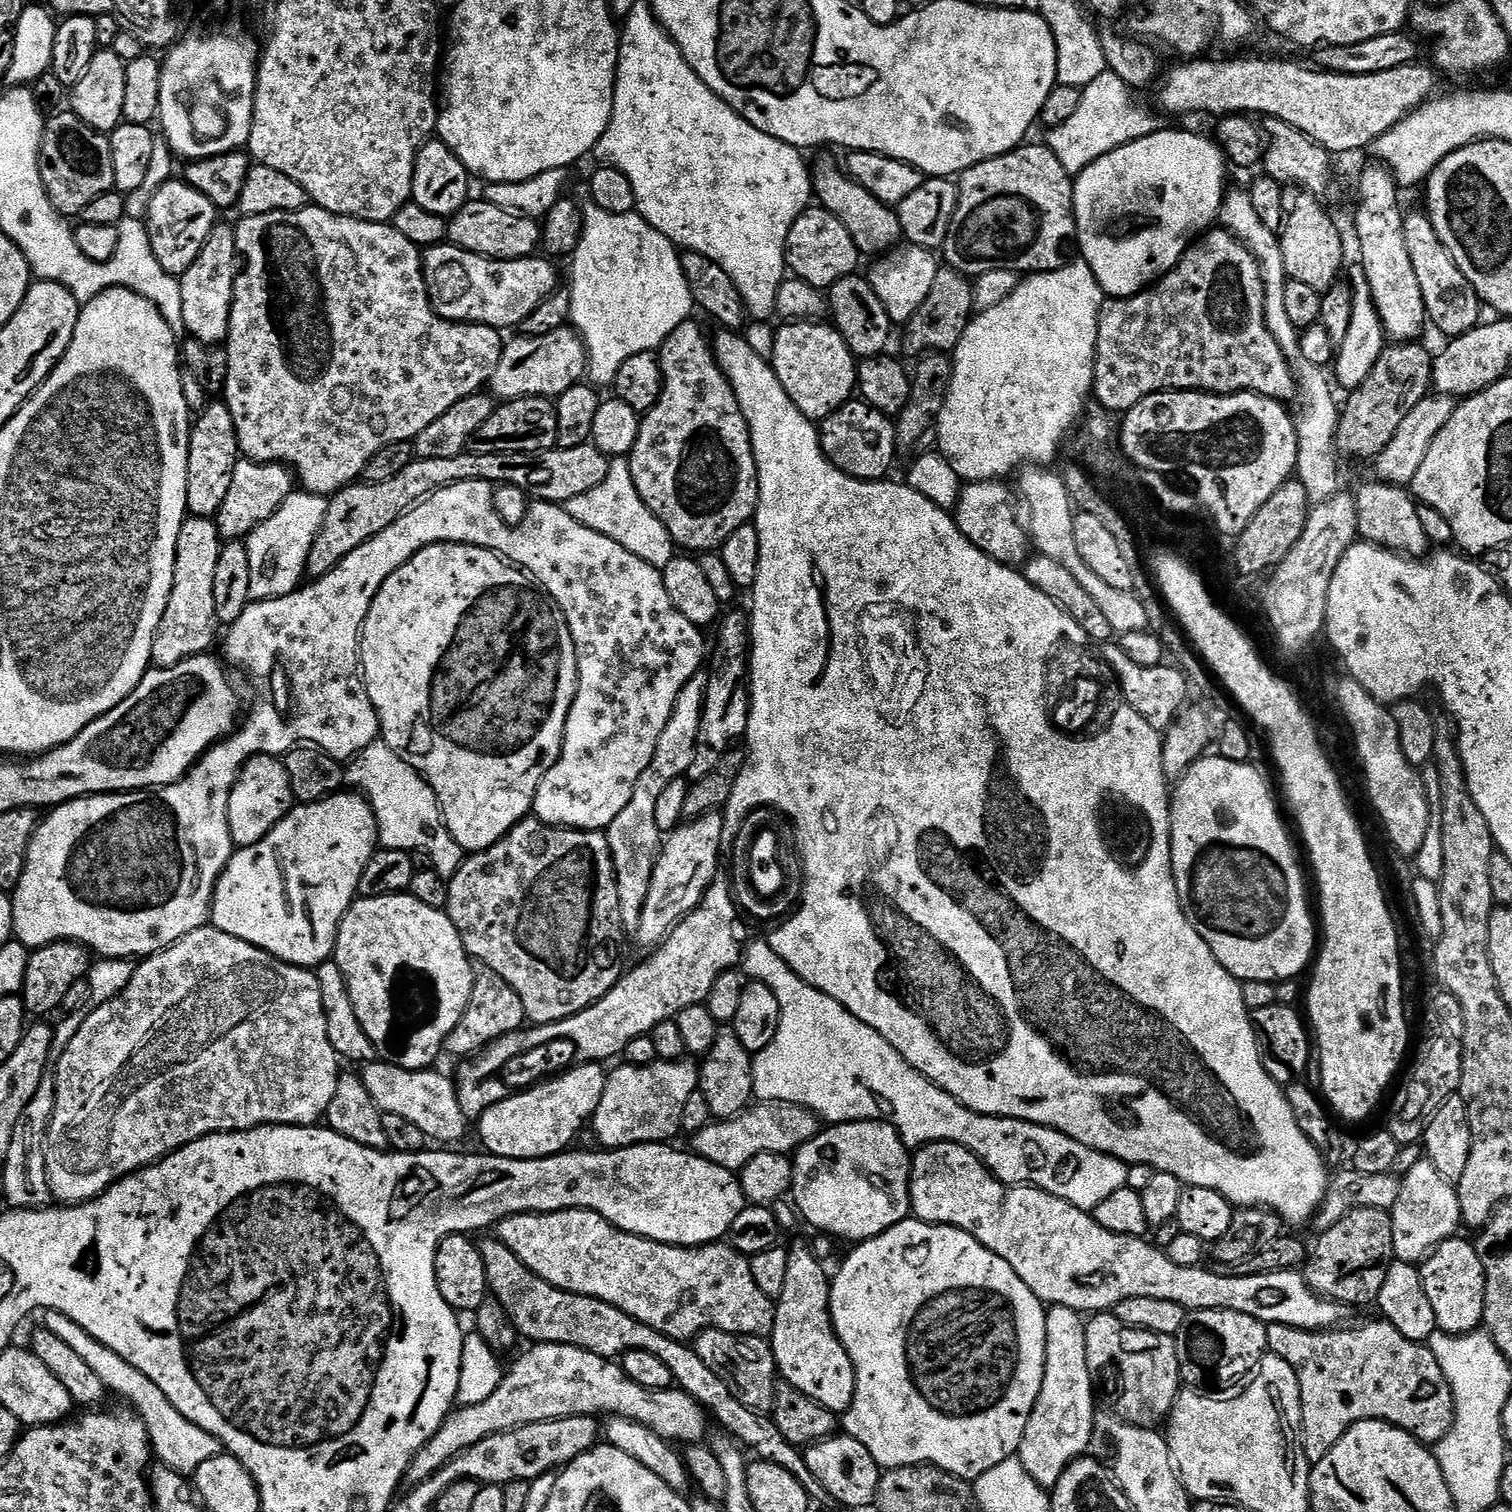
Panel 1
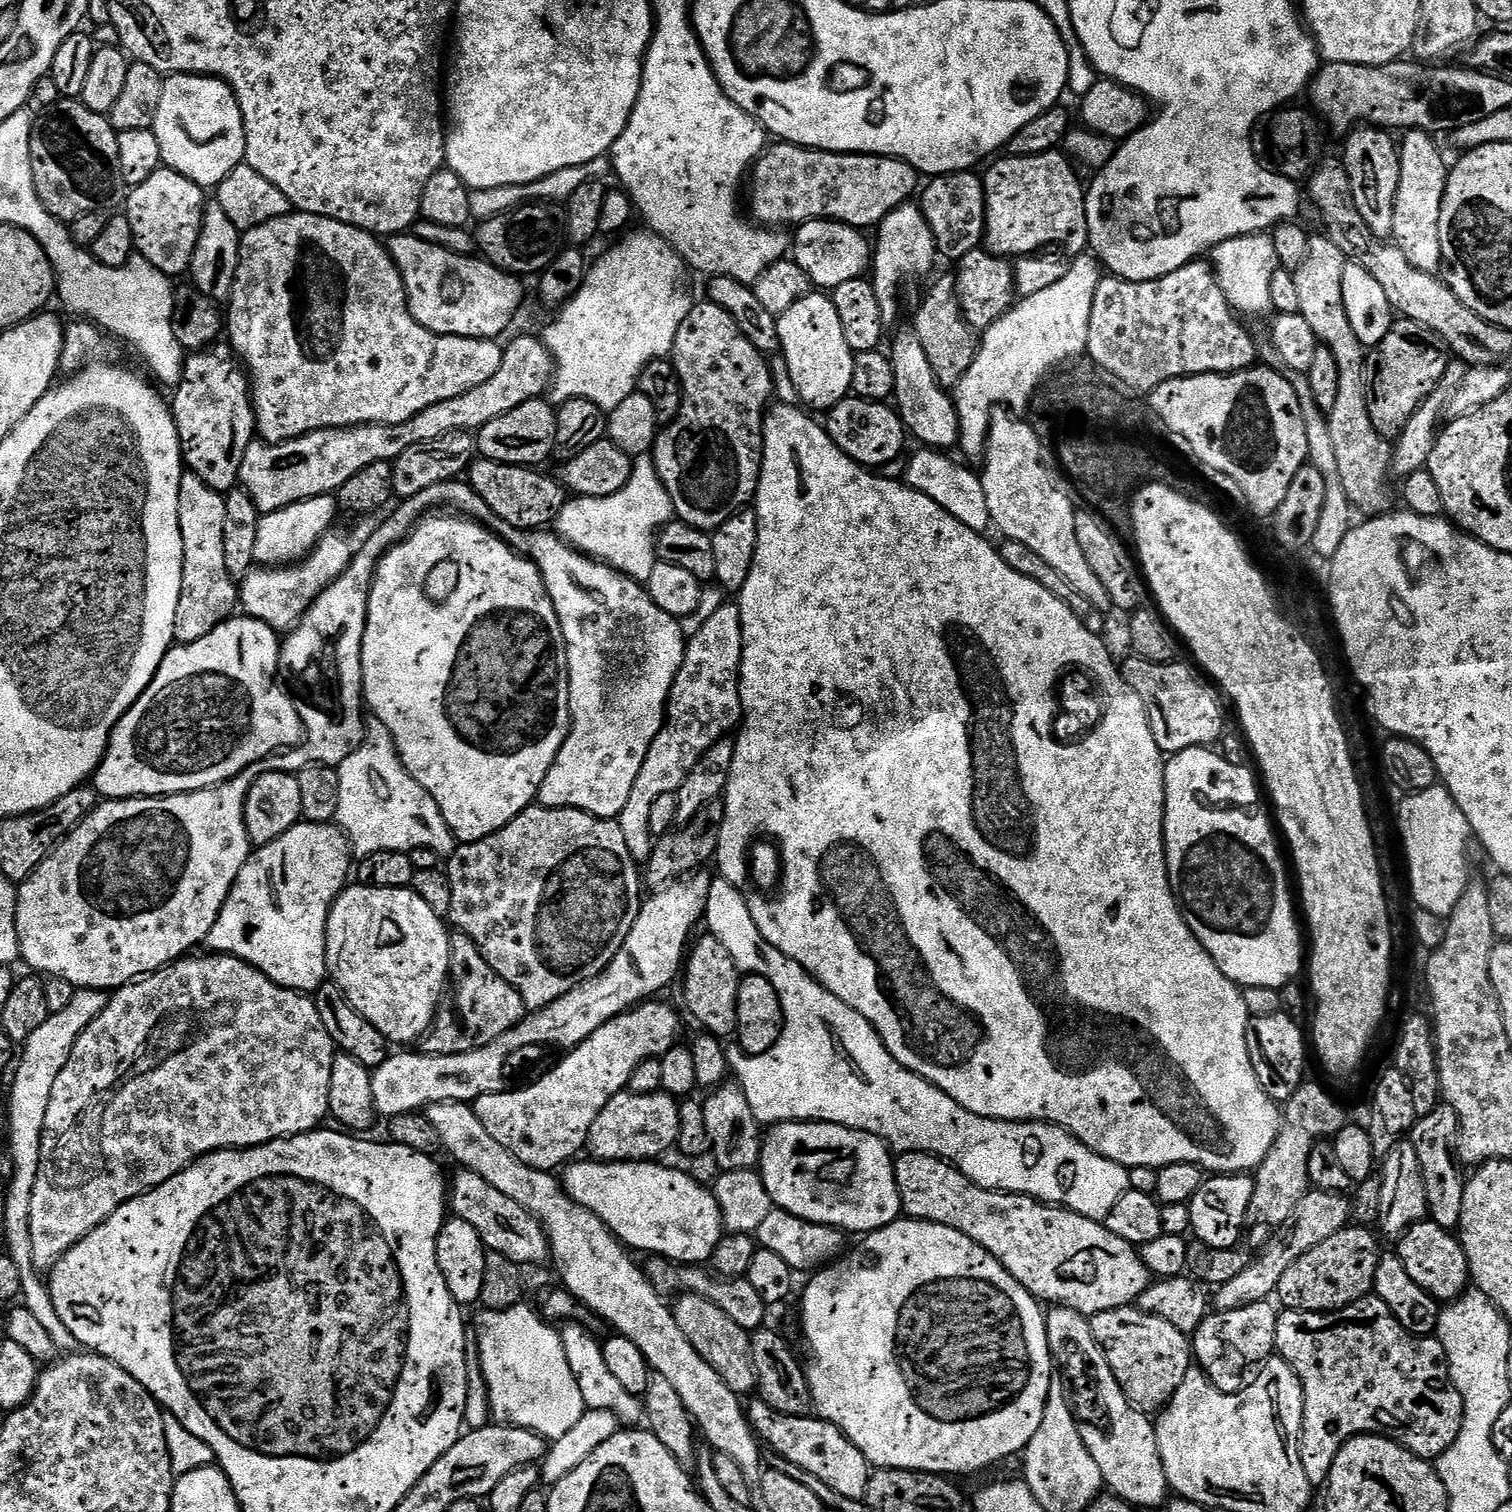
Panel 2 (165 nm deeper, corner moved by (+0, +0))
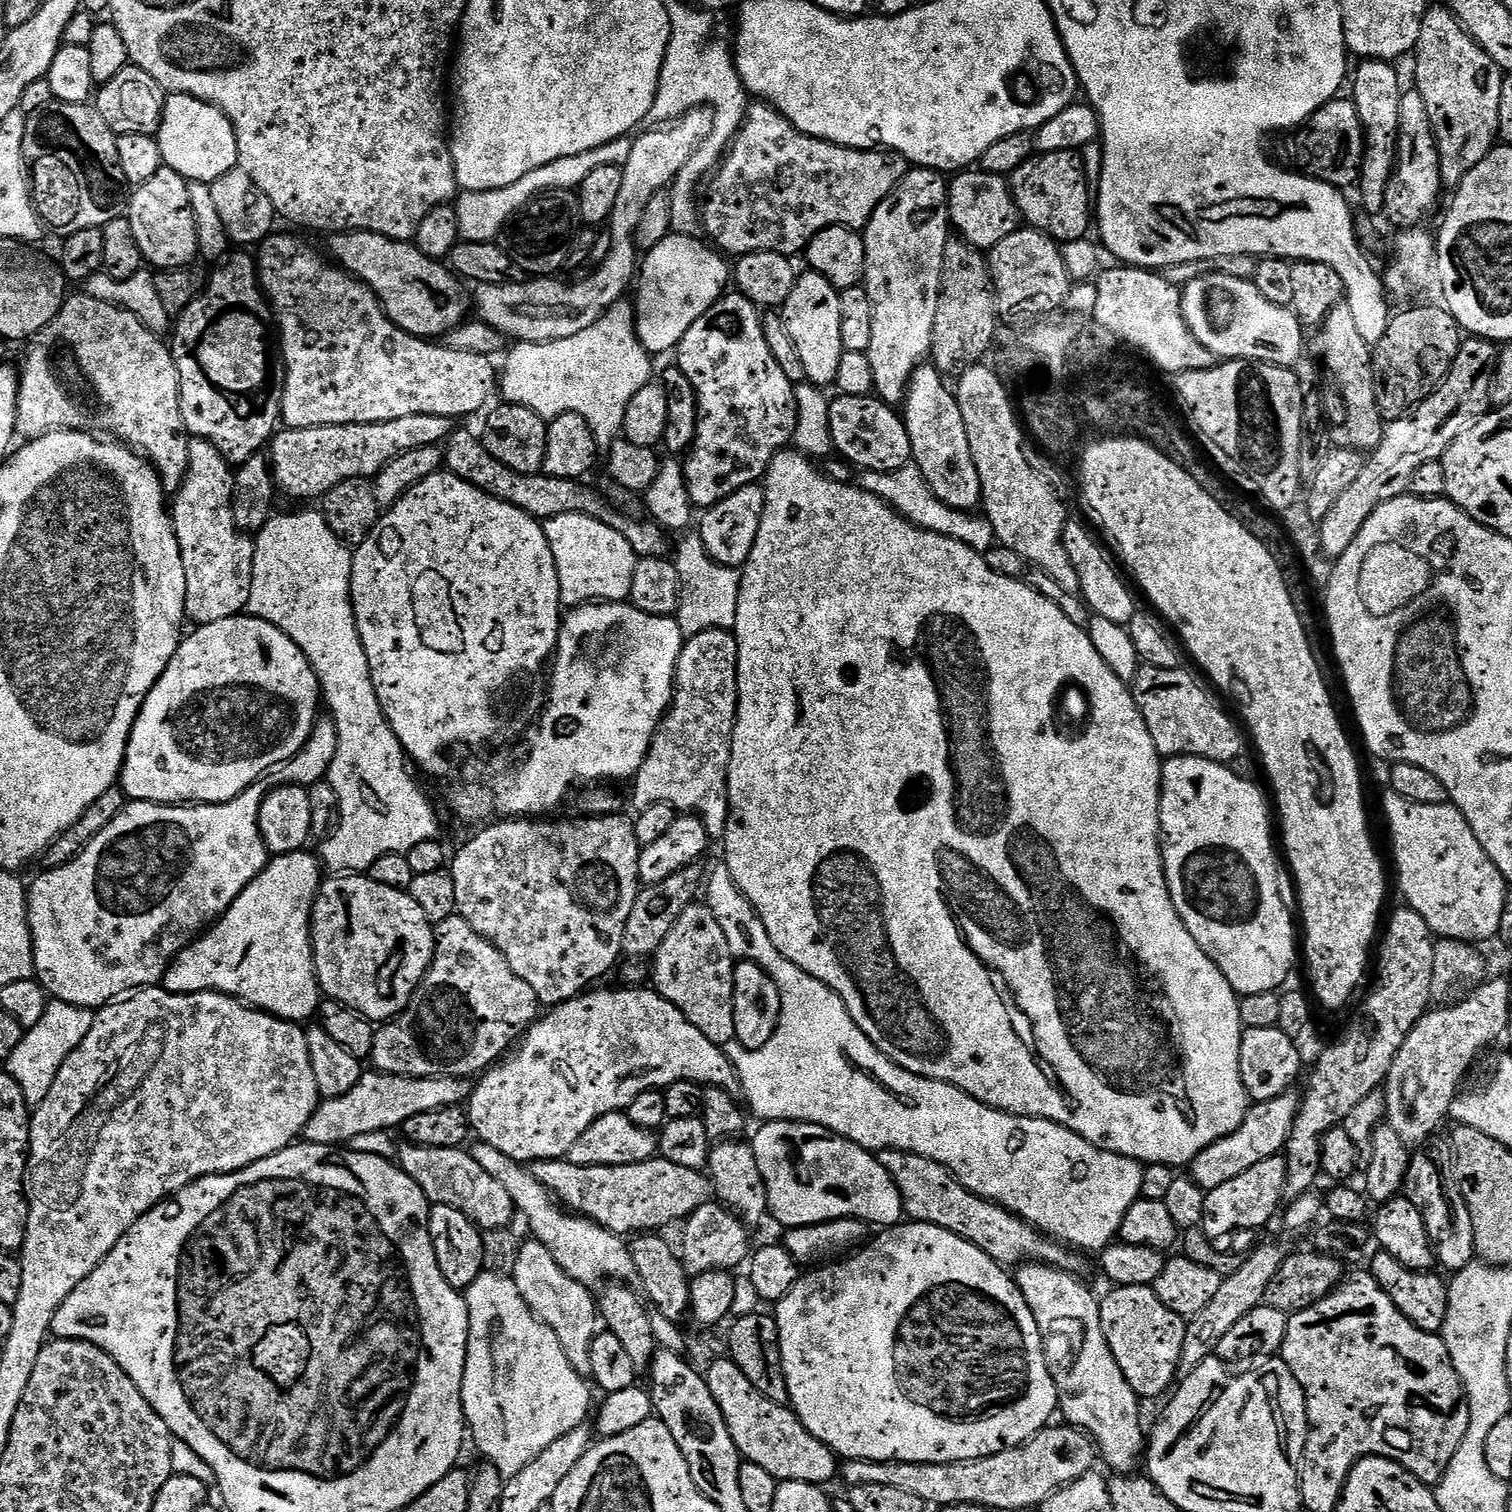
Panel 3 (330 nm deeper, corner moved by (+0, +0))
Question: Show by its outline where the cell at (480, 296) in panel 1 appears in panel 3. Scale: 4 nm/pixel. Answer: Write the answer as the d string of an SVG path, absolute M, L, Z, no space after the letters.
M342 232L333 235L331 240L331 259L367 284L380 299L386 315L410 335L440 338L468 316L470 300L464 297L465 285L460 277L441 261L422 254L415 243L391 240L373 232Z

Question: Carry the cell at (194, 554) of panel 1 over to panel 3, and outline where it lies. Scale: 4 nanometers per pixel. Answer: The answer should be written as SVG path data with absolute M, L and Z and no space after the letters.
M193 436L188 445L188 469L174 494L176 501L171 501L170 515L176 526L182 570L186 570L184 615L199 626L222 622L222 618L241 615L247 609L256 545L234 522L233 465L206 438Z

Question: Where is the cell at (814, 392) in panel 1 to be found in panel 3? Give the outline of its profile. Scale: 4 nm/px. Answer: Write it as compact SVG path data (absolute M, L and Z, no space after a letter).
M811 270L797 275L794 290L782 306L784 321L798 346L802 357L802 366L806 366L807 383L817 386L835 385L838 374L838 362L842 362L845 352L842 346L842 314L840 313L840 292L822 274Z

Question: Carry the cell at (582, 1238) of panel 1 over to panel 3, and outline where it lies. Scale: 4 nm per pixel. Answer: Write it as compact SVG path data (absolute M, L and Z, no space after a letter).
M407 1142L401 1145L398 1157L400 1169L418 1182L429 1202L462 1210L462 1214L466 1214L466 1218L473 1220L476 1227L484 1232L507 1228L513 1223L512 1216L515 1217L517 1211L510 1194L506 1194L506 1186L490 1178L490 1174L474 1162L471 1151L464 1148L431 1148Z

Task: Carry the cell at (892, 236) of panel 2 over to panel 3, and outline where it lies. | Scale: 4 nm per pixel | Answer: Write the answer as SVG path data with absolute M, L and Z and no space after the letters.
M913 167L880 203L878 210L874 210L862 232L866 250L862 286L870 294L870 302L874 302L874 338L870 338L867 354L870 366L874 366L875 395L885 404L900 406L905 403L912 376L929 359L932 350L946 242L950 238L948 185L949 181L941 173L931 168Z

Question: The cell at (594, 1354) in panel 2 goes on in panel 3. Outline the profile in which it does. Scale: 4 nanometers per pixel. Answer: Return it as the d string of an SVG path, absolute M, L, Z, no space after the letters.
M531 1238L521 1243L510 1275L526 1306L554 1330L554 1338L558 1338L558 1346L562 1346L562 1354L566 1354L572 1369L581 1374L590 1373L590 1346L598 1331L598 1300L593 1289L570 1278L570 1274L554 1262L546 1246Z

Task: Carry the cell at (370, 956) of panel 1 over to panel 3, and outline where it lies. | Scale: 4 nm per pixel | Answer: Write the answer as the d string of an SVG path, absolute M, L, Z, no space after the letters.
M336 874L328 879L321 883L320 890L316 893L316 901L312 904L312 961L316 964L316 981L320 983L321 993L327 999L345 1004L346 1007L354 1009L359 1016L365 1016L373 1022L393 1020L410 1003L412 996L416 993L417 986L420 985L420 979L428 973L428 968L432 965L434 950L436 949L434 925L432 921L426 918L426 914L422 914L418 902L414 902L414 898L410 898L407 891L382 886L371 880L367 874Z

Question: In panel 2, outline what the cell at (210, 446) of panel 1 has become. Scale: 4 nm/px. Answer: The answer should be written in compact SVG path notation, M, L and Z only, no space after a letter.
M217 342L210 350L191 353L184 361L182 378L171 396L172 417L178 430L180 450L187 471L194 473L206 486L218 493L227 494L233 491L240 479L240 467L246 454L246 446L252 444L257 431L256 416L252 413L250 377L242 367L241 361L233 355L232 345Z

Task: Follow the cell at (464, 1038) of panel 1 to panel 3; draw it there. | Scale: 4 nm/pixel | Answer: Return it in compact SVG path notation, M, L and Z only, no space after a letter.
M457 914L435 925L434 931L436 933L436 949L434 950L432 965L429 966L428 973L420 979L420 985L417 986L412 1000L405 1006L404 1011L399 1016L394 1017L393 1020L381 1023L375 1029L376 1037L374 1038L370 1064L377 1072L385 1072L391 1076L454 1076L457 1074L468 1074L464 1072L470 1071L472 1067L484 1070L493 1065L505 1053L506 1049L504 1047L508 1043L511 1045L521 1033L531 1028L538 1019L538 1011L536 1012L538 1001L534 990L530 990L530 986L526 986L526 982L522 982L522 978L518 978L518 974L514 974L514 970L510 970L510 964L506 962L506 958L502 958L499 950L486 938L478 935L470 926L470 922L466 922Z

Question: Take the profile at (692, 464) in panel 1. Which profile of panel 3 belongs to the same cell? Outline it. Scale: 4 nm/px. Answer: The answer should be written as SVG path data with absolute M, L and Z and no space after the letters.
M732 290L727 294L721 295L716 304L710 306L710 310L706 310L706 314L702 314L702 318L698 318L698 322L694 322L694 326L690 326L690 330L686 330L686 334L674 349L675 356L675 363L682 370L682 374L686 374L686 378L690 378L698 398L698 430L691 448L688 449L683 457L682 463L684 466L684 477L686 478L686 490L690 490L690 498L693 505L697 509L703 510L714 506L718 502L722 502L722 498L734 494L734 490L738 490L747 484L757 483L767 473L770 462L776 457L776 453L787 449L793 443L796 435L796 423L798 422L796 390L790 382L790 378L786 378L786 374L782 374L782 366L778 366L774 354L770 354L770 342L766 342L761 309L757 304L745 298L739 290Z

